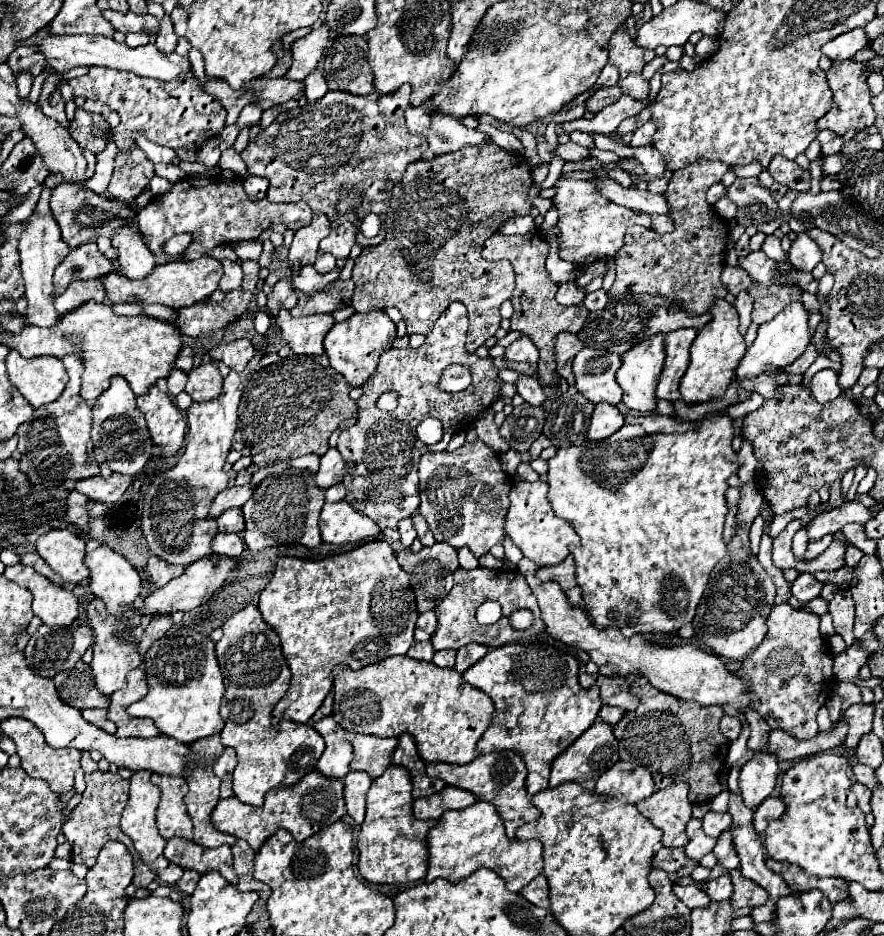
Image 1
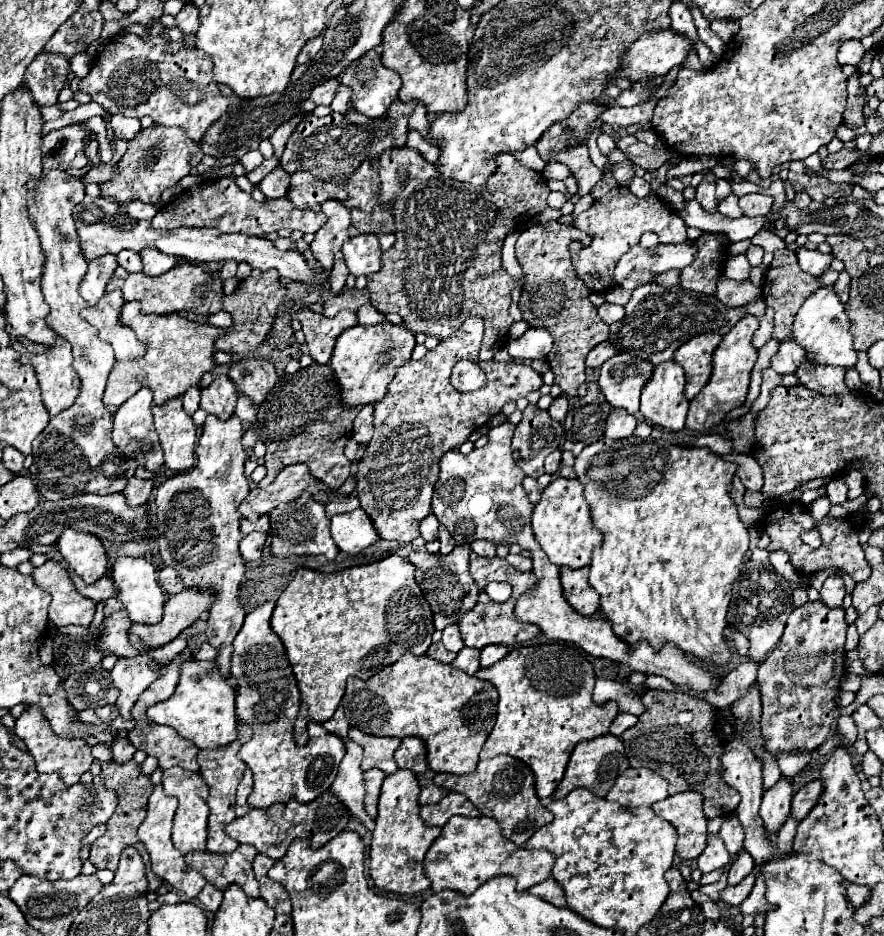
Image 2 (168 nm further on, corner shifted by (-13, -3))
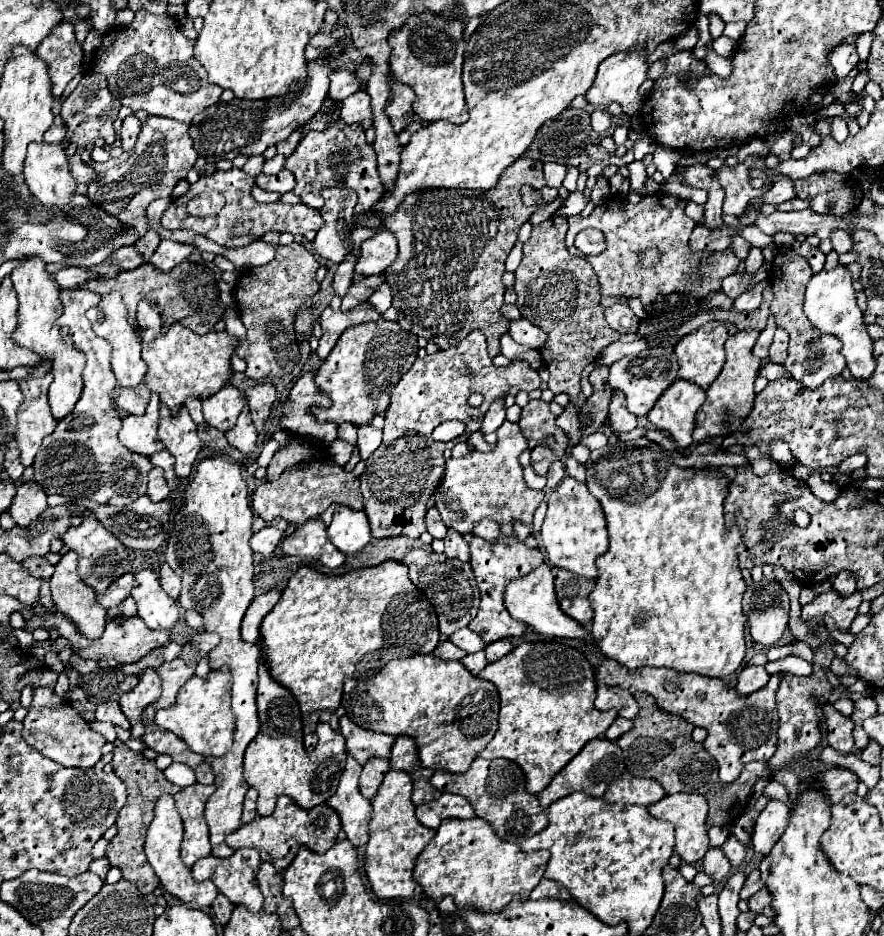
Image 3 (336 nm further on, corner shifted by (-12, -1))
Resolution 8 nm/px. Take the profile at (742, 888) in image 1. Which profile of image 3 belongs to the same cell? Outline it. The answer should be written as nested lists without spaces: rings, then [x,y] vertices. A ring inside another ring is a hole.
[[[761,889],[759,893],[755,893],[749,899],[749,909],[753,913],[761,913],[761,915],[767,915],[767,917],[775,917],[775,911],[771,909],[771,893],[767,889]]]

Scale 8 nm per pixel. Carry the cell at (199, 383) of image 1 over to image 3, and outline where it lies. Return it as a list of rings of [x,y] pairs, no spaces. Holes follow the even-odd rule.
[[[227,385],[227,389],[221,389],[209,399],[203,399],[205,421],[223,433],[237,423],[237,417],[243,407],[245,407],[245,399],[241,391],[235,389],[233,385]]]

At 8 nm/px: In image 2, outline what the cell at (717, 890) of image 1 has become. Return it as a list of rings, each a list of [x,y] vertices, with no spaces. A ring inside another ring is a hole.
[[[750,873],[738,885],[728,885],[726,889],[720,891],[720,901],[726,905],[740,905],[748,897],[754,881],[756,881],[756,873]]]

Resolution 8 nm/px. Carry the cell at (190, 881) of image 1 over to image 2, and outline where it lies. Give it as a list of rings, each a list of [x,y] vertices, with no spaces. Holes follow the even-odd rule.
[[[206,883],[204,889],[200,891],[200,895],[196,897],[196,901],[198,901],[206,911],[216,913],[216,909],[218,909],[220,903],[222,903],[222,891],[216,889],[216,887],[212,887],[210,883]]]

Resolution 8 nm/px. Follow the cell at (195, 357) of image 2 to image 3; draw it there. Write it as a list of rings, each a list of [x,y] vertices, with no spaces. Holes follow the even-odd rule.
[[[141,301],[137,309],[137,321],[141,327],[141,337],[147,343],[145,351],[145,363],[147,363],[147,377],[145,383],[135,389],[123,389],[117,387],[113,391],[113,401],[119,409],[125,409],[129,413],[145,413],[145,407],[149,403],[151,393],[157,393],[161,403],[167,405],[173,413],[179,413],[185,399],[197,397],[201,399],[215,395],[221,387],[225,387],[233,375],[231,369],[231,355],[237,349],[237,339],[217,331],[211,331],[207,335],[197,335],[191,329],[175,323],[169,327],[167,335],[161,333],[161,313],[155,305]]]

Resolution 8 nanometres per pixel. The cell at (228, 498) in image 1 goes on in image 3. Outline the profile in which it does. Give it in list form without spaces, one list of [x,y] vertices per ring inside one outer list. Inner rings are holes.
[[[309,461],[285,469],[277,481],[267,481],[253,493],[253,511],[265,521],[281,517],[289,523],[301,525],[311,517],[319,517],[333,503],[363,509],[363,495],[359,489],[359,479],[353,473],[347,473],[343,467],[325,461]]]

